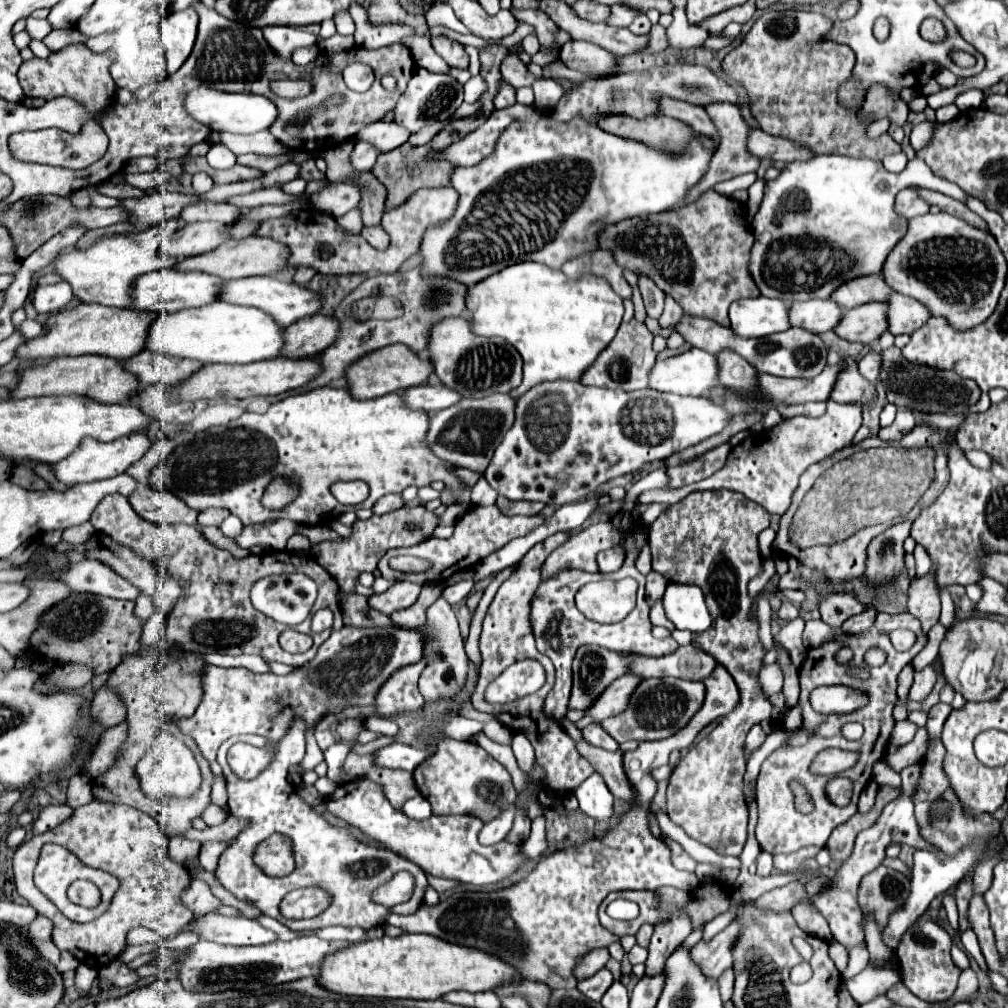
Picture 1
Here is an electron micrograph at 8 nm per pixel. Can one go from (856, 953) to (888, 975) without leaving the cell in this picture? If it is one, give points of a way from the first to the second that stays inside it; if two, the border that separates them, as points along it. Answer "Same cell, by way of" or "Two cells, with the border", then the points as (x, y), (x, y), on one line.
Two cells, with the border (842, 984), (847, 983), (847, 980), (850, 980), (853, 976), (860, 974), (870, 961)

